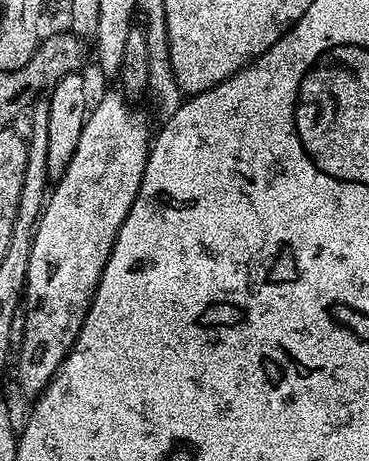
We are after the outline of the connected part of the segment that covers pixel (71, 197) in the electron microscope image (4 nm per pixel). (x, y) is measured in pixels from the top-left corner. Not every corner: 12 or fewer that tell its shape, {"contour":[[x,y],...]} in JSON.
{"contour":[[90,107],[29,252],[19,386],[42,394],[141,188],[153,130]]}

